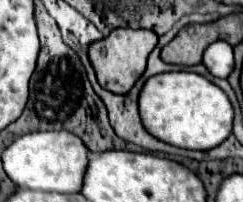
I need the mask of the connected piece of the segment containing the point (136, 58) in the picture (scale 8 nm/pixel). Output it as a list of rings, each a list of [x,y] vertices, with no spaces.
[[[117,28],[107,38],[91,44],[89,48],[89,60],[95,68],[97,80],[105,90],[111,90],[113,94],[127,94],[133,84],[141,78],[147,66],[147,56],[157,46],[157,34],[147,30],[131,30],[131,28]]]

